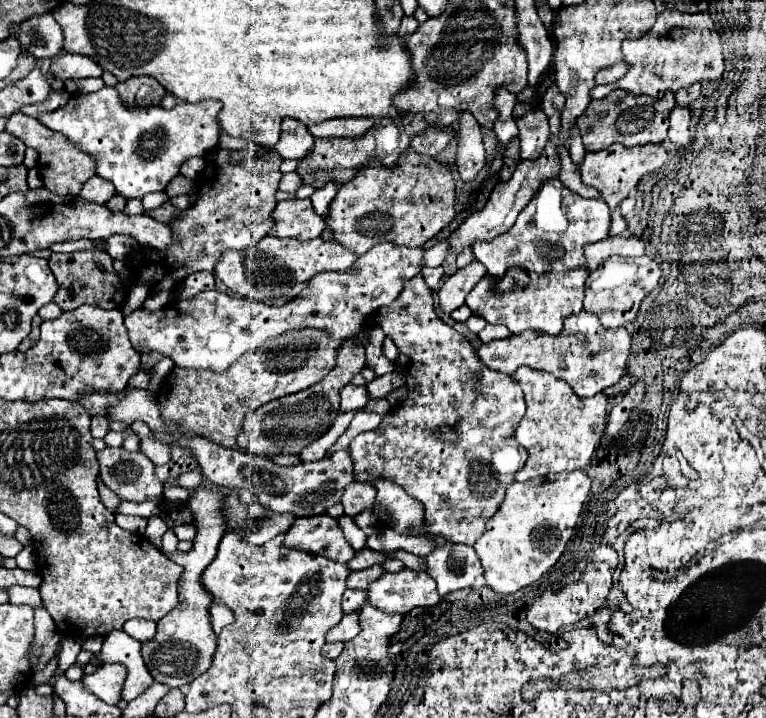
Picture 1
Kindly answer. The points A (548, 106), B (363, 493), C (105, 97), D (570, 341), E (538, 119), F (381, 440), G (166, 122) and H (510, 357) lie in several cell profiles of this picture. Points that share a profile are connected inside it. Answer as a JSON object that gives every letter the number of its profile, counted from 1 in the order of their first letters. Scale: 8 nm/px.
{"A":1,"B":2,"C":3,"D":4,"E":5,"F":6,"G":3,"H":4}

